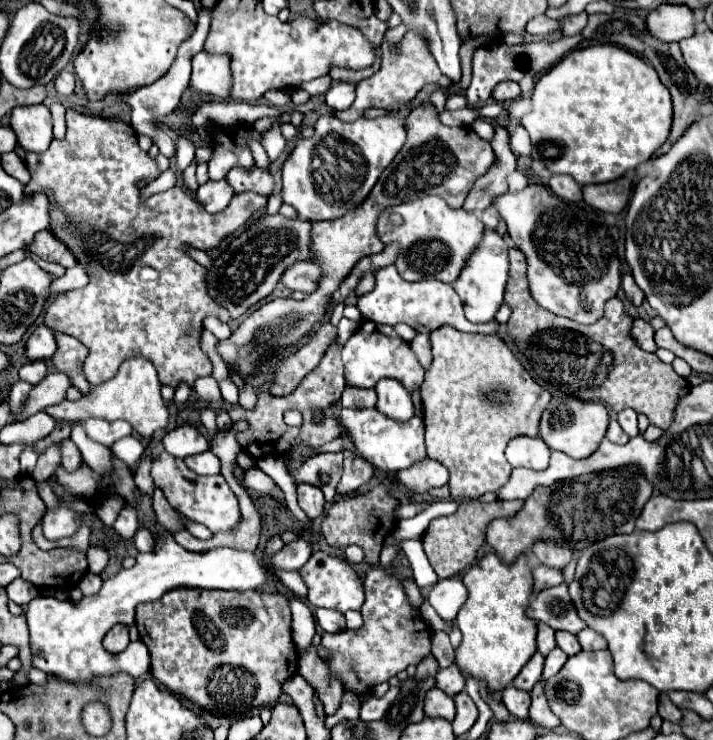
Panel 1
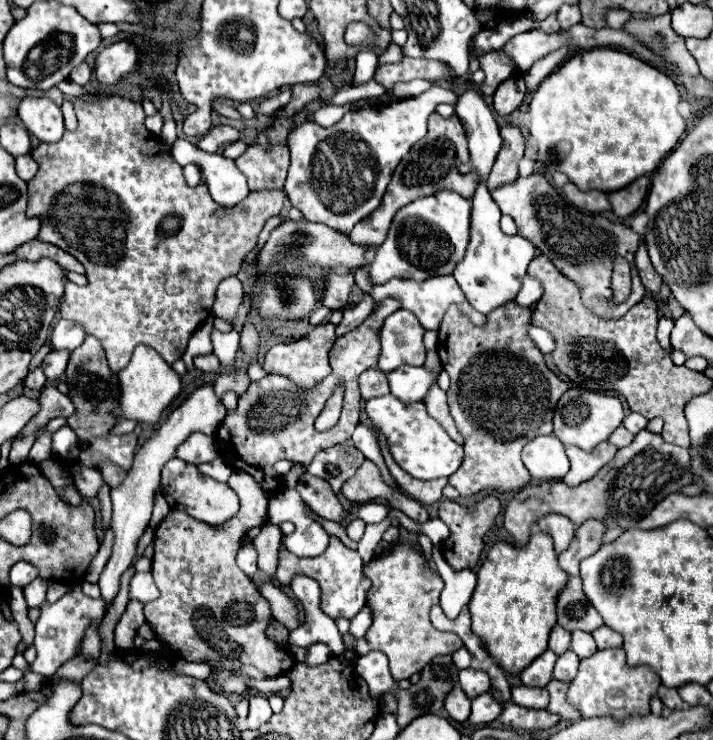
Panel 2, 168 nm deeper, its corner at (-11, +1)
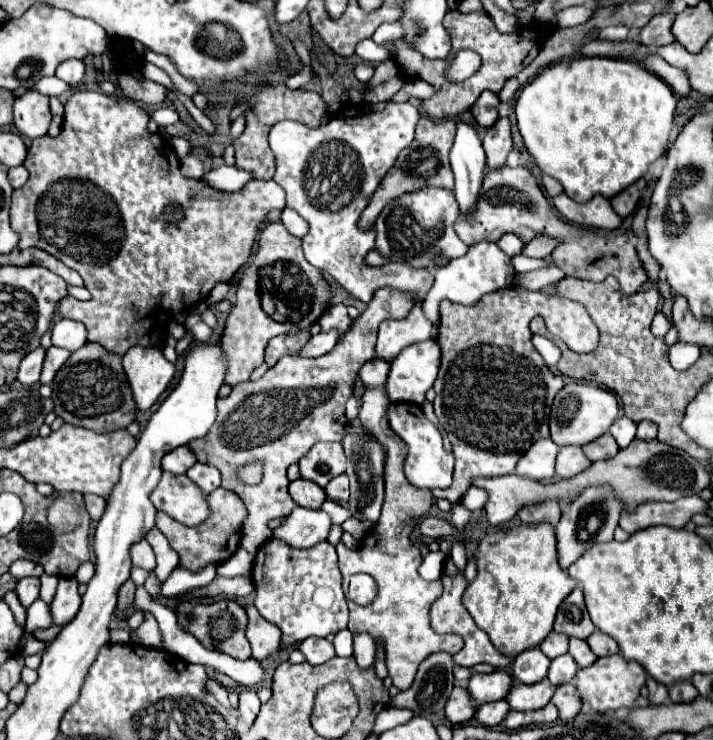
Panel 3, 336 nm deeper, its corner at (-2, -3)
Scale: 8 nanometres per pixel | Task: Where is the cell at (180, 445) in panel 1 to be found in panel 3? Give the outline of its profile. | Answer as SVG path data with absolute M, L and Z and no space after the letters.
M183 445L183 447L177 447L175 451L169 451L169 453L163 457L163 471L181 475L181 473L185 473L185 471L187 471L191 465L195 465L195 463L197 463L195 455Z

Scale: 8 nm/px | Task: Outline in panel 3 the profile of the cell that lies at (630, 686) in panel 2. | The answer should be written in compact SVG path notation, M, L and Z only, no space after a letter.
M617 653L611 657L597 659L591 667L579 669L575 675L575 685L579 689L579 697L585 703L589 703L591 709L605 713L605 711L615 711L623 707L633 707L635 699L639 697L641 687L645 685L645 679L647 679L647 673L639 663L627 661Z

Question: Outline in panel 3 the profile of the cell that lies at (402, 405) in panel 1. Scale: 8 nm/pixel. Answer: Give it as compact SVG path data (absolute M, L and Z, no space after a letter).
M427 339L423 343L413 343L403 349L395 361L391 361L391 371L387 379L387 393L393 403L417 403L425 401L427 389L431 389L437 379L441 363L441 351L437 339Z

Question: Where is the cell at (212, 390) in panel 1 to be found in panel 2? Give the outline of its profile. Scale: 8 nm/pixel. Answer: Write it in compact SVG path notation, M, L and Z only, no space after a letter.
M214 353L194 357L194 365L196 365L196 369L200 369L204 373L220 373L220 361L218 361L218 357Z

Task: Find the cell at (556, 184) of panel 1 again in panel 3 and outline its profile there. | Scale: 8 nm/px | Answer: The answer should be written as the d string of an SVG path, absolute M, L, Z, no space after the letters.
M561 193L553 197L553 205L565 221L571 221L573 225L581 225L581 227L613 231L621 227L623 221L619 215L615 215L609 199L605 199L603 195L595 195L587 203L577 203L569 199L565 193Z

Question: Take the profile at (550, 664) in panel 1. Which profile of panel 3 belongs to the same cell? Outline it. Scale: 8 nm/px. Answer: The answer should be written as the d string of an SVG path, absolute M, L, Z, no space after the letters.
M565 653L565 655L559 655L551 661L551 667L549 667L549 681L557 687L557 685L563 685L563 683L569 683L573 677L575 677L575 671L577 671L577 663L575 659Z

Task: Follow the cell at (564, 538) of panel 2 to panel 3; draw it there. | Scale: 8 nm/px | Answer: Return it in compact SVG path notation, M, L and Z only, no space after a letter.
M547 499L547 503L533 503L531 507L521 507L519 515L517 515L523 523L551 523L555 525L561 517L559 511L559 503L555 503L553 499Z

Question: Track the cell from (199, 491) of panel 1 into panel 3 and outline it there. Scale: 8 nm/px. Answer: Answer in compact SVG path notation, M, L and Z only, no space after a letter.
M163 473L159 485L151 491L151 503L157 507L157 511L167 513L187 527L203 523L203 519L209 515L207 497L195 483L191 483L187 475Z

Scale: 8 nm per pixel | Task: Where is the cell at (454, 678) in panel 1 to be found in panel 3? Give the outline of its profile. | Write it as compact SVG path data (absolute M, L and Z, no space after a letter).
M493 671L489 675L473 673L471 679L469 679L469 687L467 689L471 693L471 699L479 705L479 703L505 699L505 695L511 689L511 685L515 685L515 679L511 679L509 673Z

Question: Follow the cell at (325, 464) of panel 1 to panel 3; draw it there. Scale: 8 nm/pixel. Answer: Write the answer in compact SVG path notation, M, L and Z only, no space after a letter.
M315 443L301 459L301 477L325 487L333 477L345 473L347 457L341 443Z

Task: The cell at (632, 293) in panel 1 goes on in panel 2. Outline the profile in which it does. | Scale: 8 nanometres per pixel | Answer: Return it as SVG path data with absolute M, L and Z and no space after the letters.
M644 243L638 247L638 253L636 253L636 261L634 261L634 263L636 263L640 281L644 283L646 291L652 293L652 295L656 295L656 293L660 291L660 287L662 287L662 279L660 279L660 275L654 271L654 267L652 267L652 263L650 263Z

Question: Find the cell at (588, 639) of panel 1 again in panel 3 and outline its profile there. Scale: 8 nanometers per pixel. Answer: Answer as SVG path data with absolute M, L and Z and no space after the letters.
M597 629L593 631L593 635L587 639L591 651L597 655L597 657L607 657L607 655L615 655L619 653L619 647L617 647L617 641L605 633L599 633Z

